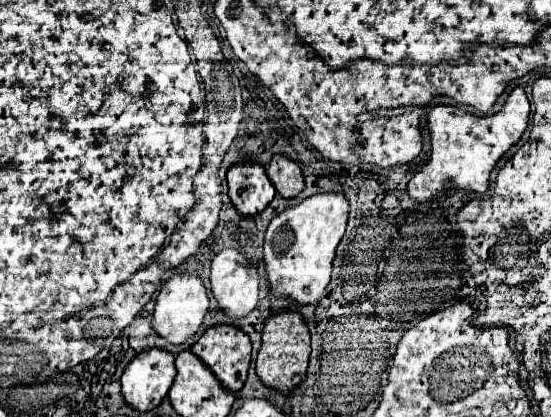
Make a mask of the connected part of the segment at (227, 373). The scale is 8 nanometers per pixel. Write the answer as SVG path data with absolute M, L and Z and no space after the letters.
M217 325L209 327L199 341L191 347L191 351L213 371L213 375L219 379L219 383L229 391L239 391L247 379L247 369L251 363L251 341L249 337L231 325Z

